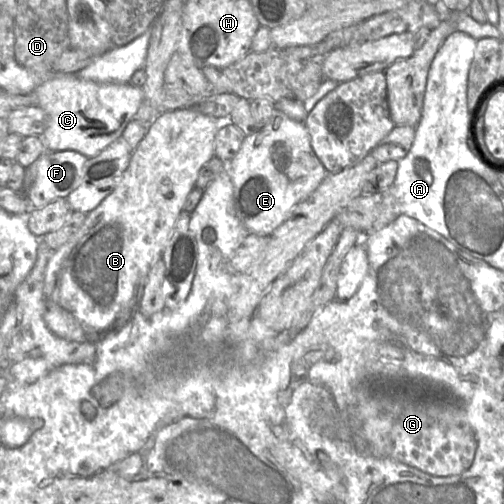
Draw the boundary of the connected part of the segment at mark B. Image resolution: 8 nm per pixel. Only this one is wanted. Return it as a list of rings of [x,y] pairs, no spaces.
[[[181,108],[181,109],[176,109],[176,110],[170,110],[170,111],[164,111],[162,113],[160,113],[149,125],[146,131],[146,134],[144,136],[144,138],[141,140],[141,142],[138,144],[138,146],[133,150],[132,155],[131,155],[131,159],[130,159],[130,163],[129,166],[127,167],[127,169],[124,171],[123,175],[121,176],[121,178],[119,179],[119,181],[117,182],[114,190],[96,207],[94,208],[92,211],[90,211],[89,213],[86,214],[86,218],[84,220],[84,222],[82,223],[82,225],[70,236],[70,238],[68,239],[68,241],[66,243],[64,243],[60,248],[58,248],[56,251],[51,253],[51,256],[48,260],[47,263],[47,267],[46,267],[46,271],[43,274],[43,277],[45,277],[45,286],[44,286],[44,293],[43,296],[45,295],[45,322],[47,324],[47,326],[49,327],[49,329],[55,333],[58,336],[64,337],[66,339],[69,340],[76,340],[76,341],[84,341],[84,340],[90,340],[90,339],[96,339],[99,338],[101,335],[103,335],[104,333],[108,332],[109,330],[111,330],[113,327],[115,327],[118,324],[121,324],[125,321],[127,321],[132,314],[138,310],[138,305],[139,302],[141,300],[141,297],[143,295],[143,290],[144,290],[144,286],[147,280],[147,276],[148,273],[151,269],[151,267],[153,266],[153,264],[159,260],[162,259],[162,255],[163,255],[163,251],[166,247],[166,244],[173,232],[175,223],[177,221],[177,218],[180,214],[180,212],[184,209],[184,204],[185,201],[187,199],[187,196],[189,195],[189,193],[191,192],[191,190],[195,187],[195,183],[198,177],[198,174],[200,172],[200,170],[202,169],[202,167],[211,159],[215,156],[215,137],[216,137],[216,133],[218,131],[218,128],[220,127],[221,123],[225,122],[225,121],[219,121],[213,117],[207,116],[205,114],[202,114],[201,112],[199,112],[197,109],[195,108]]]

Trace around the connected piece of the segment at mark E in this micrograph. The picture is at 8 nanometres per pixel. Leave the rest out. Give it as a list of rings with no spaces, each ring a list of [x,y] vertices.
[[[275,103],[267,124],[245,136],[239,151],[227,163],[227,170],[234,186],[234,205],[239,221],[249,234],[266,237],[286,221],[294,207],[310,196],[327,176],[327,171],[311,147],[305,123],[290,119]]]

